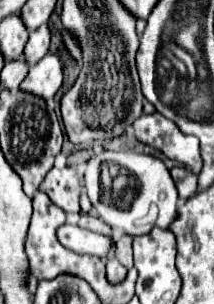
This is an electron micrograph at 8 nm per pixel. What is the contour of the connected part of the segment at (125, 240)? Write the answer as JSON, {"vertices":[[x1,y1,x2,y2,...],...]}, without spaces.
{"vertices":[[121,235,115,241,115,257,121,261,121,265,125,265,127,269,133,267,133,255,131,255,131,237,129,235]]}

